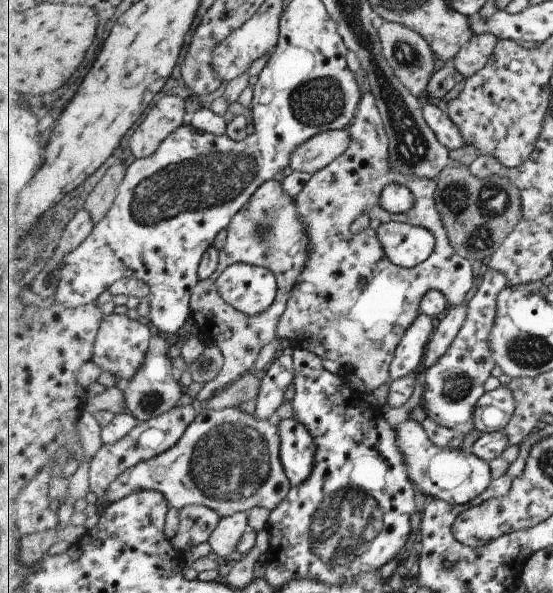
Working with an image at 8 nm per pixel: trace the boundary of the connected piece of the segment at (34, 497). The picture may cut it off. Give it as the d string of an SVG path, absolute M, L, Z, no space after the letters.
M43 470L36 475L37 482L27 486L26 491L22 491L18 522L25 532L54 529L60 523L58 511L52 511L50 487L46 486L49 477L49 470Z

